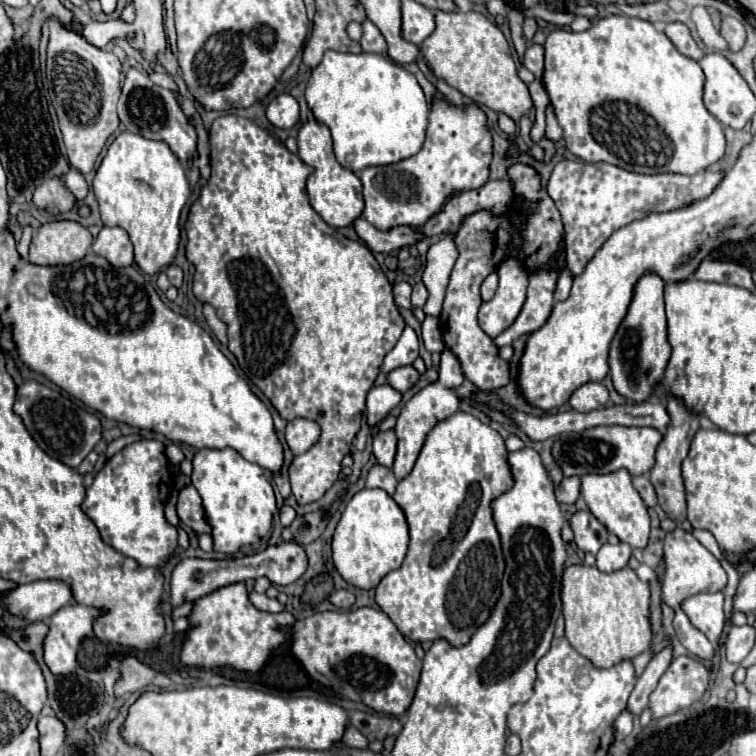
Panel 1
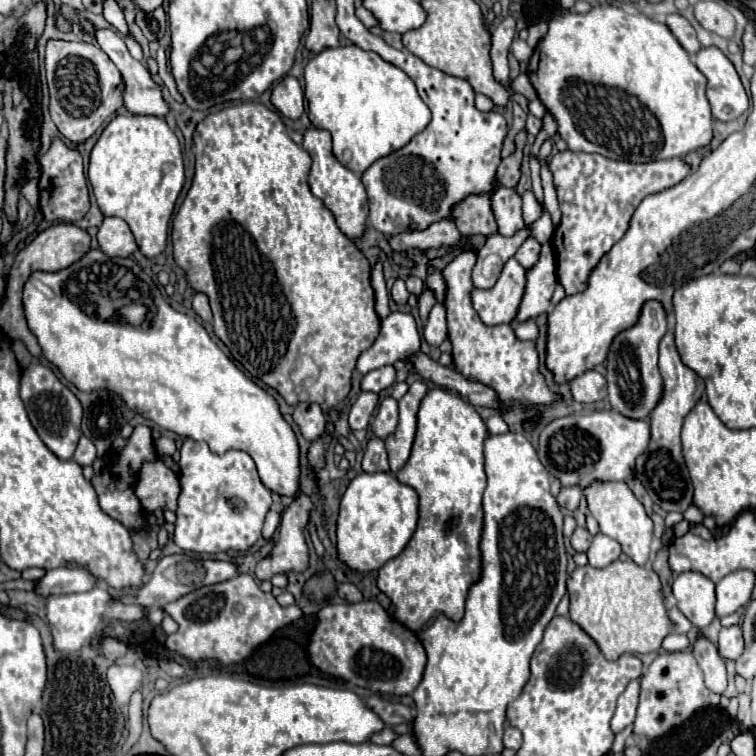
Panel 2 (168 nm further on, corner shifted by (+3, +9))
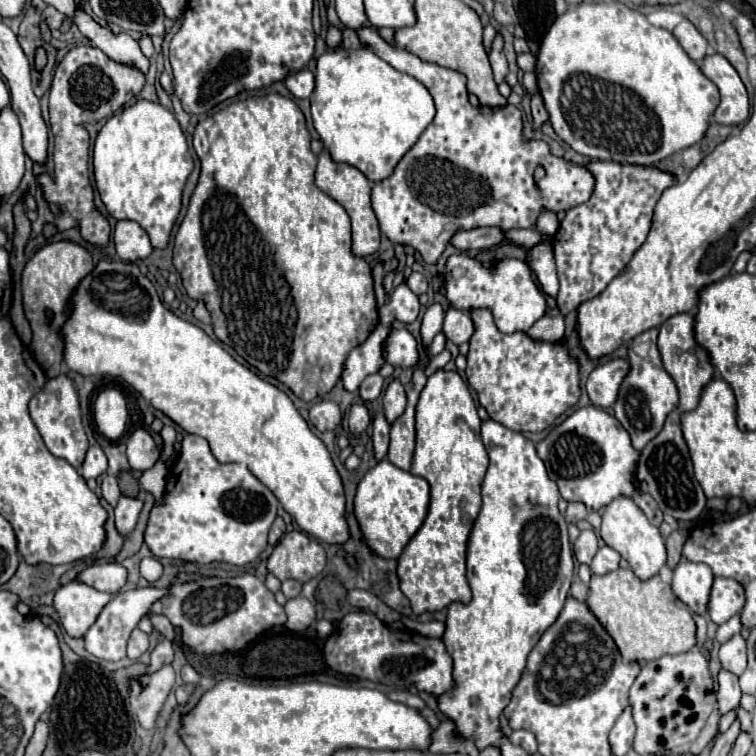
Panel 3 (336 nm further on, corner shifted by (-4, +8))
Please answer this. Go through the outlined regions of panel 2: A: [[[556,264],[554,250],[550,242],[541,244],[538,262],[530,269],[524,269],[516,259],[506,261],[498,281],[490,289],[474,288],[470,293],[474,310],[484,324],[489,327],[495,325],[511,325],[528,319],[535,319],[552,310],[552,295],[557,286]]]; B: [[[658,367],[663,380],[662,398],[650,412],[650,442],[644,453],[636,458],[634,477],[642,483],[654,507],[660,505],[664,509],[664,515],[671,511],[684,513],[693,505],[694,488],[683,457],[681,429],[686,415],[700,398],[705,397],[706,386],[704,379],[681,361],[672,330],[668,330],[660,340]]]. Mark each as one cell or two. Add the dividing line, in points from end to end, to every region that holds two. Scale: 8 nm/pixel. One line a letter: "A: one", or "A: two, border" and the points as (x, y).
A: two, border (527, 270), (524, 292), (517, 309), (515, 322)
B: one

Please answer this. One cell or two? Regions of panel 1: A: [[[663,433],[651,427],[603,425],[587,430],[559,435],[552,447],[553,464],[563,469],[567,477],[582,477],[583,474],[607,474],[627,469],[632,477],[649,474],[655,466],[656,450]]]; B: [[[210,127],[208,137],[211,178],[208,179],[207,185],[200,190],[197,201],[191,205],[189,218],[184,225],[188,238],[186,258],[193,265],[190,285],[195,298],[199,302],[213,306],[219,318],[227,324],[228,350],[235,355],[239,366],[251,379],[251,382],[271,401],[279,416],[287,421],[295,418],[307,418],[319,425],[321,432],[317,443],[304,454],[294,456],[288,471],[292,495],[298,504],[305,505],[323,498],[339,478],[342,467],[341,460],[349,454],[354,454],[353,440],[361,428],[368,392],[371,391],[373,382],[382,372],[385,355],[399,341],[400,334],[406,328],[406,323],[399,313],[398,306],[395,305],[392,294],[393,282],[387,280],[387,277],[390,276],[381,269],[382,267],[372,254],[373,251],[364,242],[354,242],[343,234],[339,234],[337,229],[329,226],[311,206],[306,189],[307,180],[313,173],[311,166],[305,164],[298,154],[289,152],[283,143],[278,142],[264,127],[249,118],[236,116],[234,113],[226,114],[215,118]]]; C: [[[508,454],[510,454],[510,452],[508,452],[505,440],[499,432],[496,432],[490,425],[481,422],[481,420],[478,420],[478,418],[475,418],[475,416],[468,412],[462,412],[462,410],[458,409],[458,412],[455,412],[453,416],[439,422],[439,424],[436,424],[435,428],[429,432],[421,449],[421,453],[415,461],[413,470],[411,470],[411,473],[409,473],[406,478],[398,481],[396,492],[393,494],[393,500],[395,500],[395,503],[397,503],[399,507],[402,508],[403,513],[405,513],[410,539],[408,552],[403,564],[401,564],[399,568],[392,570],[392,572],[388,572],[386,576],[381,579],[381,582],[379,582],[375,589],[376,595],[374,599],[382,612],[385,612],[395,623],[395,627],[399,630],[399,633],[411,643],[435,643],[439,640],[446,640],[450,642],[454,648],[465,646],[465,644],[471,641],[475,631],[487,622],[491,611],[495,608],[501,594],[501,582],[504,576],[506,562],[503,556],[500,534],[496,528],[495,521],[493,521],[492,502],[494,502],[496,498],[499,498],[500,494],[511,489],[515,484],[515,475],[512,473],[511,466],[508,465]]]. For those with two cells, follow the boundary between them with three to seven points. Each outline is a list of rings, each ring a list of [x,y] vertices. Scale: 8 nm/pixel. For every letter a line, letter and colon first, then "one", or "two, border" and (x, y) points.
A: one
B: one
C: one

